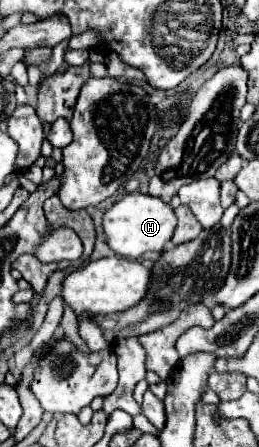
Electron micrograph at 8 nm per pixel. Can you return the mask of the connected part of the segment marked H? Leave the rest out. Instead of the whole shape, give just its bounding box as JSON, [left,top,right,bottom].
[103,191,175,259]

